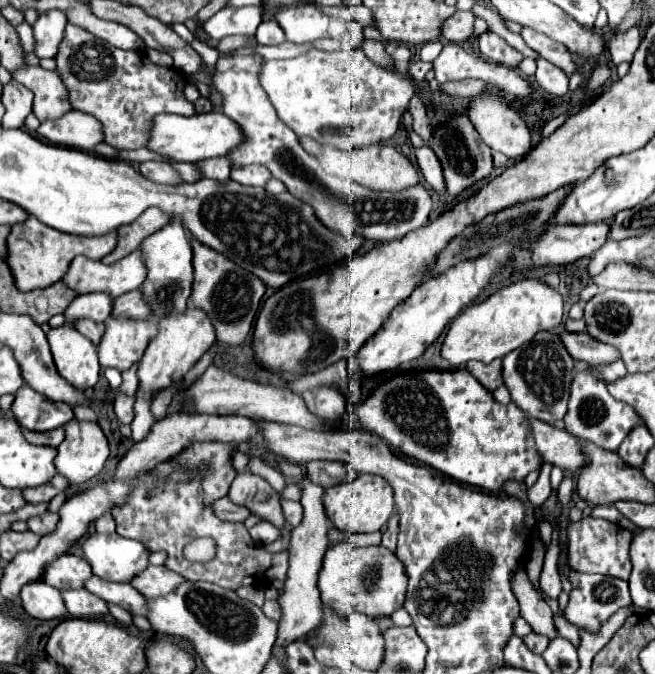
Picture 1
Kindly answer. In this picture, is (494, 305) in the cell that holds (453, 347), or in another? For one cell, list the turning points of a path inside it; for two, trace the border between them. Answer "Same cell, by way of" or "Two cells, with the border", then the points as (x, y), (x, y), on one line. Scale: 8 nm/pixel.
Same cell, by way of (468, 324)

